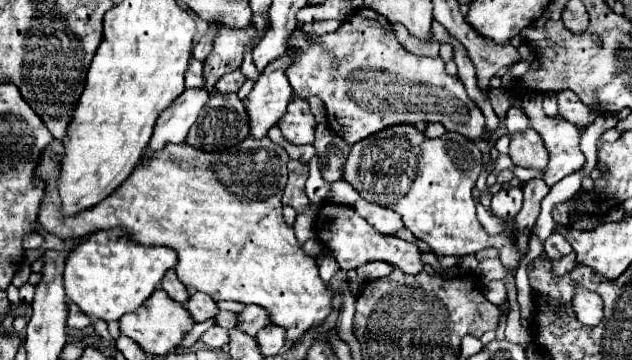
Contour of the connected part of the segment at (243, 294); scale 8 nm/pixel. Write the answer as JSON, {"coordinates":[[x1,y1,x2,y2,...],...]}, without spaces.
{"coordinates":[[248,137,248,139,244,139,244,141,242,141,240,145,236,145,236,147,230,147,230,149,224,149,224,151,214,151,214,153,200,151,200,149,188,145,188,143,176,143,176,145,174,145,174,143,166,143,164,149,154,151,154,155,144,155,144,157,140,159,140,163,134,167,132,175,130,175,114,193,110,193,110,195,108,195,106,199,102,199,98,205,94,205,94,207,90,207,90,209,84,209,84,211,80,211,80,213,76,213,76,215,72,215,72,217,62,215,62,201,60,201,60,195,58,195,58,179,60,179,62,157,64,157,64,145,62,145,58,139,54,139,54,141,44,149,44,153,42,153,42,157,40,157,40,161,38,161,36,169,34,169,34,175,36,175,40,181,44,181,44,185,46,185,46,189,44,189,44,199,42,199,40,211,38,211,38,223,40,223,40,225,44,227,44,231,48,231,50,235,56,235,56,237,60,237,60,239,64,239,64,241,78,241,80,237,90,235,92,231,100,231,100,229,122,229,122,231,128,233,128,237,130,237,132,243,136,243,136,245,144,245,144,247,148,247,148,245,166,245,166,247,172,247,172,249,178,253,176,275,178,275,178,279,180,279,186,287,196,287,198,291,208,293,208,295,210,295,212,299,216,299,216,301,218,301,218,299,230,299,230,301,242,301,242,303,256,303,256,305,262,305,262,307,270,313,272,323,276,323,276,325,288,329,288,331,286,331,286,339,288,339,290,343,296,343,296,341,300,339,302,331,310,329,312,325,322,323,322,321,328,317,328,313,332,311,332,303,330,303,330,301,332,301,332,295,334,295,334,293,332,293,332,289,330,289,328,285,322,283,322,279,320,279,320,275,318,275,316,259,310,257,310,255,306,255,306,253,302,251,302,247,296,243,296,237,294,237,292,227,288,227,288,225,284,223,280,197,282,197,282,191,284,191,284,187,286,187,286,181,288,181,288,171,286,171,288,153,286,153,282,147,274,145,268,137,262,137,262,139,252,139,252,137]]}

